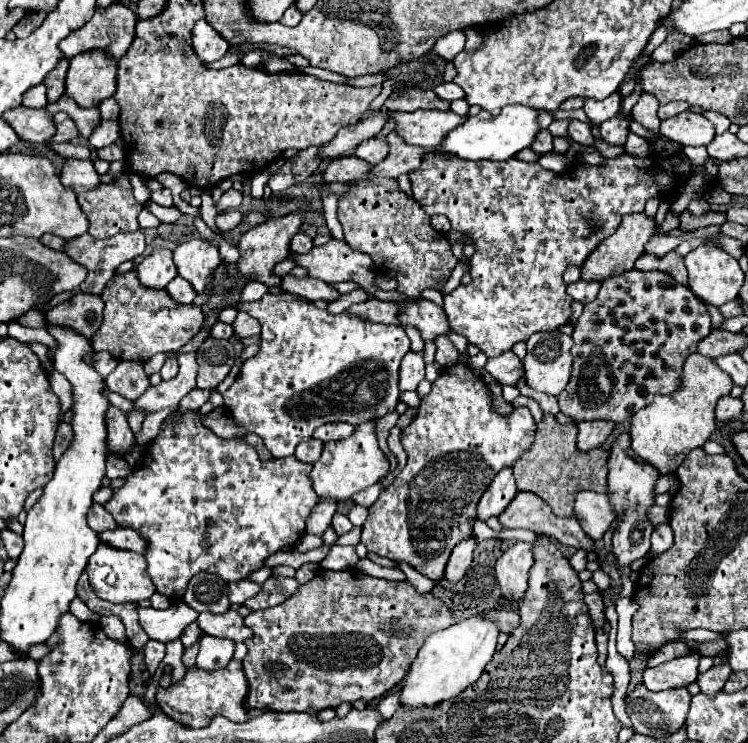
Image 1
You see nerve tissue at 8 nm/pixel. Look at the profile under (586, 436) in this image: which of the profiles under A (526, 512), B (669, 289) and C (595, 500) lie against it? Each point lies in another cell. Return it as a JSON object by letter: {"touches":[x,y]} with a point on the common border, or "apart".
{"A":"apart","B":{"touches":[597,419]},"C":"apart"}

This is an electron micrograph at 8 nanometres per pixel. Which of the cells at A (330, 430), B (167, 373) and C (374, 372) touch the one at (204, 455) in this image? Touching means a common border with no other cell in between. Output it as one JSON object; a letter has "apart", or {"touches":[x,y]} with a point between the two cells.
{"A":"apart","B":"apart","C":{"touches":[283,457]}}

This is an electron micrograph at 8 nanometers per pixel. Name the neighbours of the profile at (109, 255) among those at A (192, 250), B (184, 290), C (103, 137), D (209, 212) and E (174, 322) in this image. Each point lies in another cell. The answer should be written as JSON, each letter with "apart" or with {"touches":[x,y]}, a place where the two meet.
{"A":"apart","B":"apart","C":"apart","D":"apart","E":{"touches":[105,284]}}

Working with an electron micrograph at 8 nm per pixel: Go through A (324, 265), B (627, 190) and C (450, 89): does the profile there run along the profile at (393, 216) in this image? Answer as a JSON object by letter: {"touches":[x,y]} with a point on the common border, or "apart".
{"A":{"touches":[363,253]},"B":{"touches":[420,205]},"C":"apart"}

